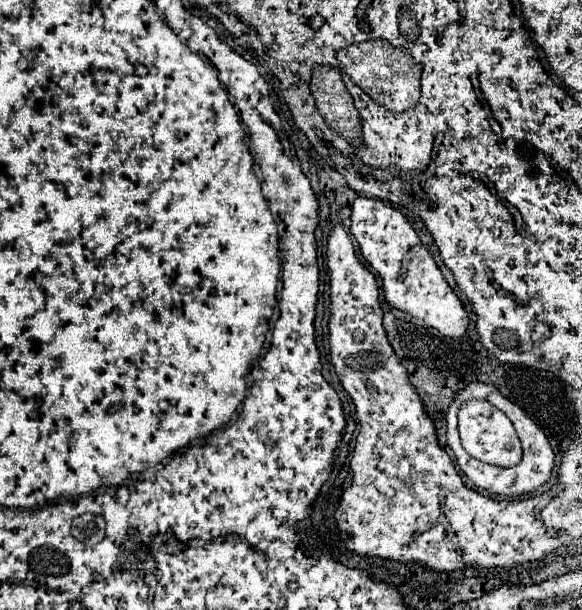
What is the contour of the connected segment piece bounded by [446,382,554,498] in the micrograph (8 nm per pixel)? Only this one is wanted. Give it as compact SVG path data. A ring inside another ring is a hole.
M470 382L468 386L464 386L462 390L456 392L454 396L454 402L450 404L448 408L448 432L446 432L446 438L448 438L448 446L452 448L452 452L456 454L456 462L458 466L462 468L462 472L466 474L466 478L478 488L478 490L484 490L488 494L498 494L498 496L506 496L506 498L516 498L516 496L522 496L522 494L528 494L536 488L540 488L548 478L550 478L550 472L554 468L554 452L552 452L552 446L546 438L546 434L542 432L542 428L520 408L516 406L514 402L510 402L506 396L500 394L500 390L494 386L494 384L484 384L484 382ZM472 398L484 398L484 400L490 400L498 410L502 410L514 424L516 432L518 432L518 438L522 442L522 448L524 448L524 458L520 460L520 464L512 466L512 468L500 468L500 466L490 466L490 464L484 464L476 458L472 458L468 452L464 452L462 444L460 444L460 436L458 436L458 410L460 410L460 404L466 402L466 400L472 400Z

